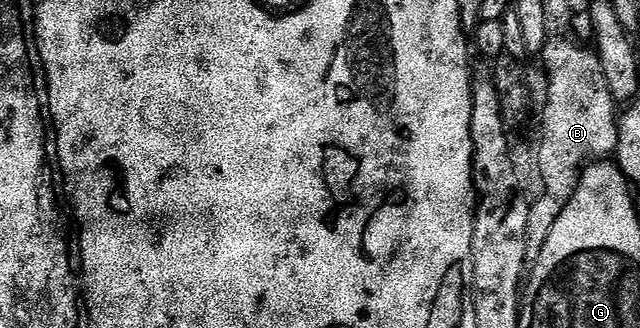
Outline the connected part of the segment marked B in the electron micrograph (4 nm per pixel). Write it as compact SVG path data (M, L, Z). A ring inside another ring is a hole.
M566 38L559 39L558 48L562 53L559 56L550 56L546 60L546 80L550 85L546 88L546 105L542 108L542 141L538 144L538 172L542 175L542 197L537 201L536 199L530 205L530 213L528 214L528 230L526 231L526 254L527 257L537 257L538 251L544 246L544 242L548 238L548 234L552 230L552 226L556 226L556 218L560 218L560 214L564 210L564 206L572 198L572 194L576 190L578 185L578 177L582 174L582 169L587 164L597 161L599 158L609 157L611 154L618 151L618 121L619 117L614 116L614 108L616 108L616 101L612 98L612 94L608 90L608 86L605 84L604 70L600 66L597 55L593 51L582 52L578 56L578 52L574 49L575 41L573 39L564 40Z

